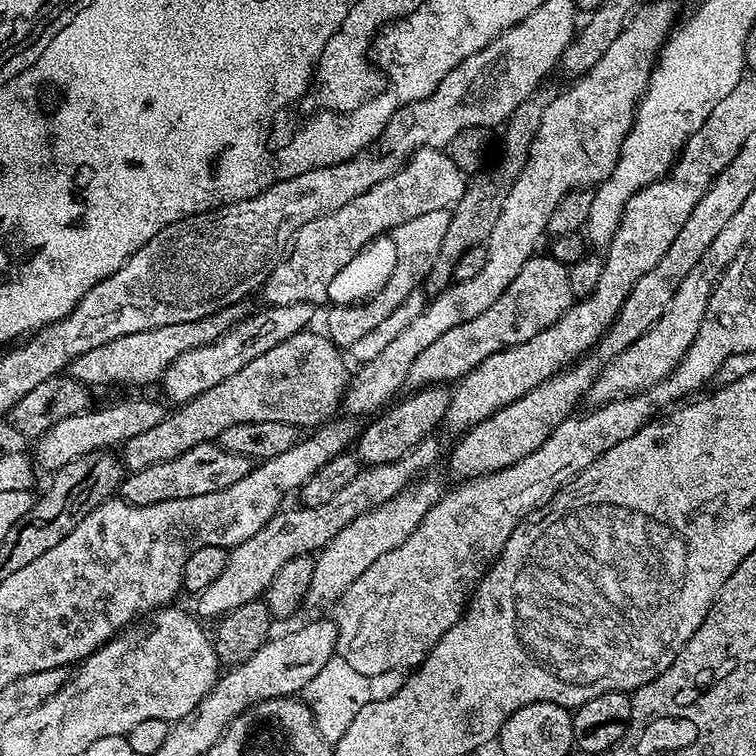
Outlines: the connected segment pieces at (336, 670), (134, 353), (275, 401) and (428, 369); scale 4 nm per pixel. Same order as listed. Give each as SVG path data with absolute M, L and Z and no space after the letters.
M338 654L322 666L314 682L305 686L302 699L312 711L312 717L316 723L316 729L322 734L322 738L329 742L335 742L346 734L346 726L354 722L354 714L362 710L362 706L370 706L370 702L382 702L386 698L394 698L398 690L402 690L404 685L405 673L399 668L386 670L386 674L358 674L350 662L346 662Z
M243 307L223 308L209 316L198 318L194 322L174 322L174 326L158 326L154 330L142 330L138 334L126 334L122 338L114 338L102 346L94 346L94 350L86 350L86 354L78 354L68 365L66 372L72 379L95 386L95 384L152 384L163 377L165 370L186 350L198 350L198 346L210 346L222 334L226 334L239 320L244 319L246 312Z
M305 330L294 334L294 338L286 338L286 342L278 342L274 350L258 354L254 362L246 362L238 374L230 374L230 378L206 390L206 394L173 407L158 426L124 441L123 467L137 472L151 464L170 462L170 458L186 454L194 446L215 441L226 426L238 426L238 422L286 422L300 430L312 430L333 419L349 391L350 368L348 372L340 357L341 349L327 334L312 331Z
M534 254L522 266L518 278L506 286L502 298L489 306L478 318L470 318L470 322L462 322L462 326L454 326L454 330L446 330L433 344L426 346L414 363L410 366L407 387L419 390L429 386L444 386L451 382L459 382L464 375L478 362L490 358L498 350L506 350L510 346L518 346L526 342L526 338L534 338L534 334L542 334L573 304L574 297L570 290L568 265L555 260L551 254Z

